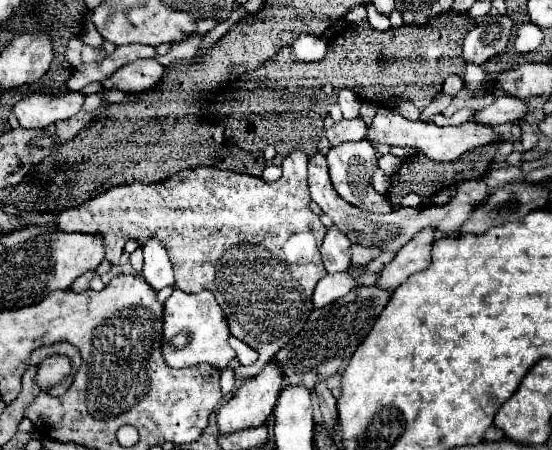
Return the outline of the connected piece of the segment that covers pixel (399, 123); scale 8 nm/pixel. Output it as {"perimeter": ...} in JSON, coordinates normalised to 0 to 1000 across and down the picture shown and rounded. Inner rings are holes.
{"perimeter":[[[688,240],[685,253],[678,258],[674,280],[667,284],[667,311],[681,311],[703,324],[750,324],[761,338],[768,338],[779,356],[790,360],[819,360],[830,347],[837,347],[844,333],[895,320],[895,316],[913,316],[913,302],[902,298],[891,280],[862,276],[862,271],[841,271],[830,280],[790,280],[786,271],[743,271],[728,262],[717,244],[707,240]]]}

